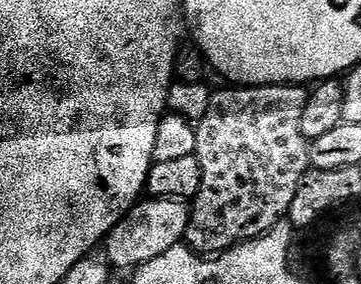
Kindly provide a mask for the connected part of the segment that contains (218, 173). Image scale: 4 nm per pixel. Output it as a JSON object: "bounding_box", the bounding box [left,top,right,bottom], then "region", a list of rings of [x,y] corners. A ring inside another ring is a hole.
{"bounding_box":[186,83,310,257],"region":[[[266,83],[257,88],[247,85],[224,85],[221,91],[212,91],[210,105],[206,113],[195,124],[196,128],[196,149],[195,156],[200,166],[200,188],[190,203],[190,218],[188,220],[188,231],[186,234],[187,246],[191,247],[198,255],[205,257],[215,257],[222,251],[229,251],[238,243],[245,243],[248,239],[256,239],[260,235],[273,230],[275,223],[287,216],[290,205],[294,201],[294,193],[300,188],[300,184],[305,175],[309,174],[310,164],[308,162],[308,147],[306,140],[300,134],[300,114],[304,108],[304,103],[308,99],[308,91],[303,86],[295,83]]]}

